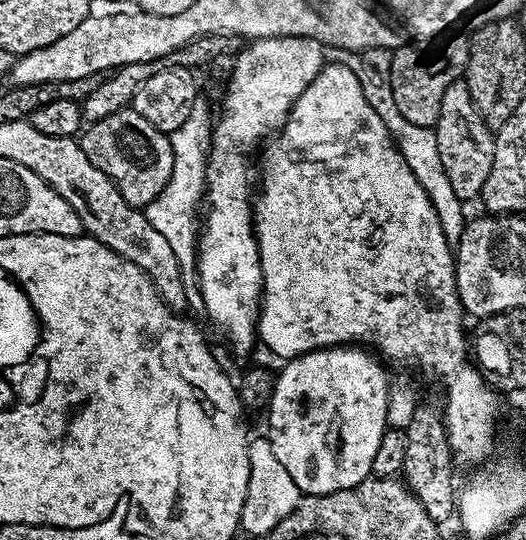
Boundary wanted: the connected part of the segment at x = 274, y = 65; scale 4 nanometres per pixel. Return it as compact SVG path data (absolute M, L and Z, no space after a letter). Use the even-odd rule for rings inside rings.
M264 37L254 39L249 42L250 45L242 54L237 54L238 62L234 65L234 70L230 73L230 82L226 85L226 98L222 101L222 114L218 117L218 122L213 122L212 136L208 141L208 160L206 163L206 192L204 194L204 216L200 221L200 232L198 234L198 288L197 292L202 293L202 305L206 308L208 316L214 320L214 325L220 332L226 336L226 341L238 353L250 353L254 349L254 341L259 340L258 335L258 315L262 312L262 299L264 296L264 282L262 279L262 264L260 263L260 251L258 250L258 236L254 233L254 211L252 208L252 193L250 197L250 169L246 166L246 156L257 150L267 139L274 136L282 124L290 118L292 107L296 103L296 99L300 95L304 95L304 91L316 79L316 75L322 69L324 64L324 47L316 39L311 37Z

